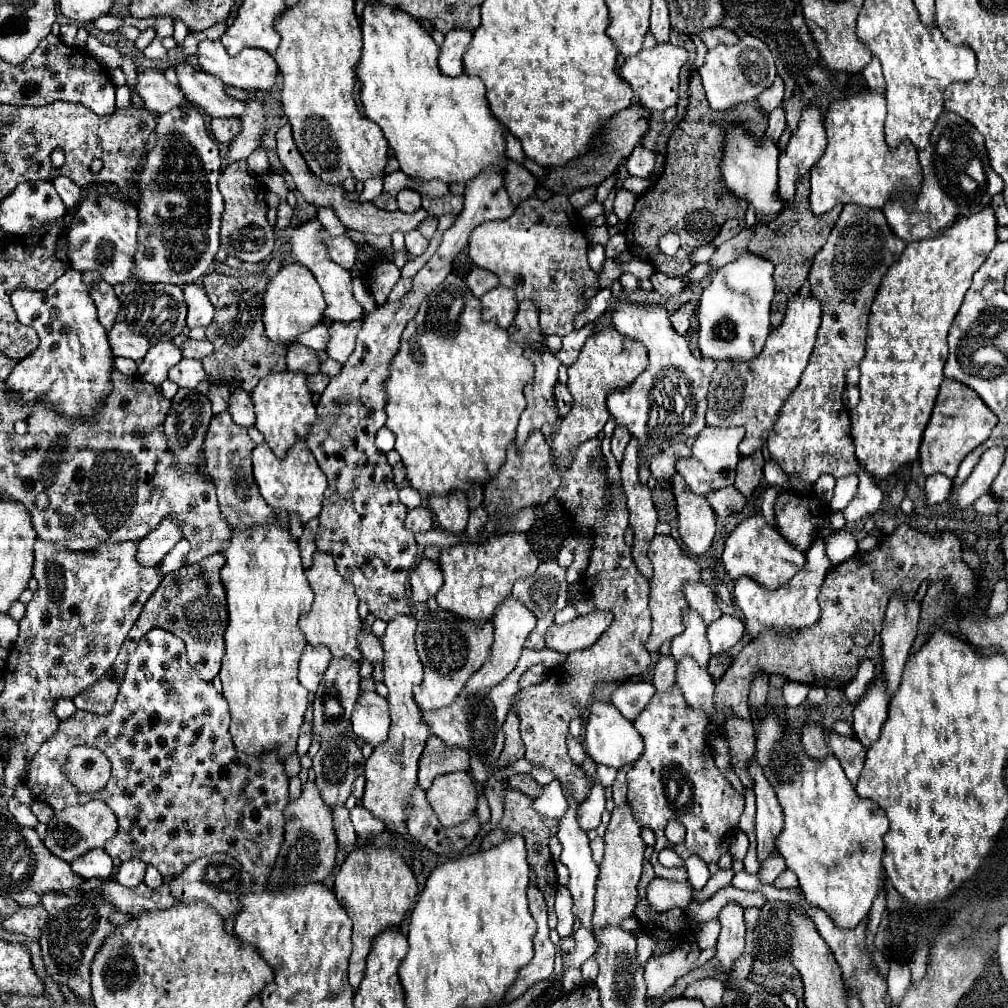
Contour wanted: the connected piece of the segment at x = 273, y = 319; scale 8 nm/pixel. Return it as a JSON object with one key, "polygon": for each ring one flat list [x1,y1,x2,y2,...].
{"polygon":[[287,263,285,267,279,269,279,273,267,285,263,303,265,303,265,311,263,311,265,335,271,343,291,345,297,341,297,337,303,331,309,331,311,327,315,327,315,323,323,321,325,299,321,287,311,275,311,271,307,271,307,267,297,263]]}

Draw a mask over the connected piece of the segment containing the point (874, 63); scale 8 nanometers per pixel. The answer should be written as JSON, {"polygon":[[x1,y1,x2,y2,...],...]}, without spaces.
{"polygon":[[873,57,873,59,871,59,871,63,865,67,863,77,865,77,865,81,867,81,869,89,879,91,879,93,883,93,883,91,885,91,885,79,883,79,881,63,879,63,879,59,877,59,877,57]]}

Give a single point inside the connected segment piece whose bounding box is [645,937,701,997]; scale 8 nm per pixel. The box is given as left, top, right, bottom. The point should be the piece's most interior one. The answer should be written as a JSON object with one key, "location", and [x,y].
{"location":[661,972]}

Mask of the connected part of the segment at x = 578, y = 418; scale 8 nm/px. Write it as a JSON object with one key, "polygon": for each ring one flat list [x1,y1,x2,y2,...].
{"polygon":[[613,327,595,331,591,337,587,337,579,359,569,367,569,381,567,387,573,395,573,407,567,417,563,417,557,425,557,429,551,435,551,451,553,451,553,467,555,471,563,471,571,459,573,459,573,449,577,449,583,441,595,439,607,419,611,417,605,407,605,399,611,391,615,389,625,389,629,387,635,377,639,377,647,367,647,349,639,343,633,341]]}

